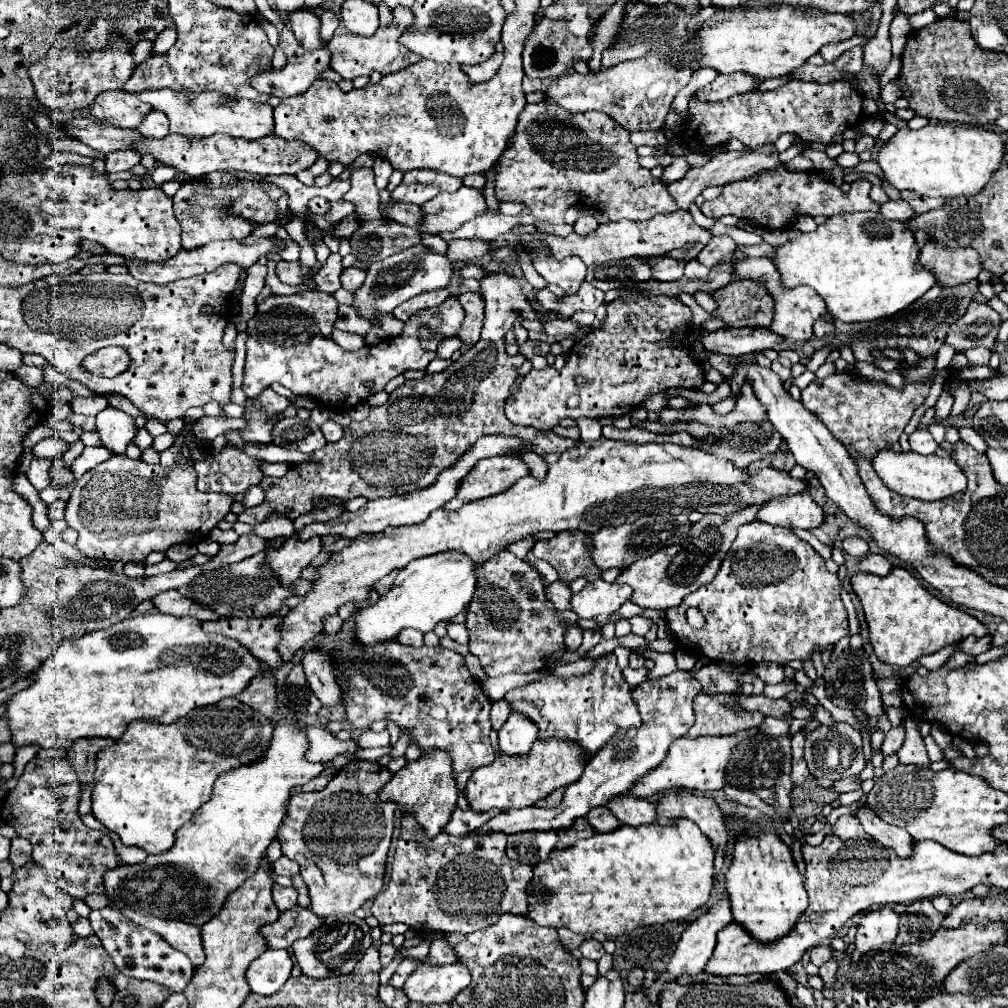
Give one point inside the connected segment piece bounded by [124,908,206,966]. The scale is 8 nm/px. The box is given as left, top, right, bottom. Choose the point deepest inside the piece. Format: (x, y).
(180, 935)

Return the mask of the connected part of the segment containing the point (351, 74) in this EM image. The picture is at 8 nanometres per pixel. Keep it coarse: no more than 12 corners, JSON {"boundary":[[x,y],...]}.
{"boundary":[[412,10],[370,38],[338,30],[328,42],[330,68],[354,80],[408,68],[420,56],[400,46]]}

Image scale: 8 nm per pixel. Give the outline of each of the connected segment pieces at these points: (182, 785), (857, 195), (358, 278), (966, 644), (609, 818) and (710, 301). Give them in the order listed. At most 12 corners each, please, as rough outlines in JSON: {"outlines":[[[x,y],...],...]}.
{"outlines":[[[230,698],[136,720],[98,752],[92,814],[164,854],[272,722]],[[784,166],[726,184],[700,210],[782,230],[796,216],[880,210],[872,184],[850,192]],[[344,268],[340,274],[342,288],[348,292],[362,286],[366,272]],[[992,636],[964,638],[956,650],[978,656],[990,648]],[[606,806],[590,810],[586,820],[596,832],[612,832],[620,822]],[[698,291],[696,302],[707,312],[715,312],[717,304],[708,293]]]}

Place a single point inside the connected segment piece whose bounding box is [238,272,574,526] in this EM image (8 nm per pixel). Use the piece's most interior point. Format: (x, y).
(402, 446)

